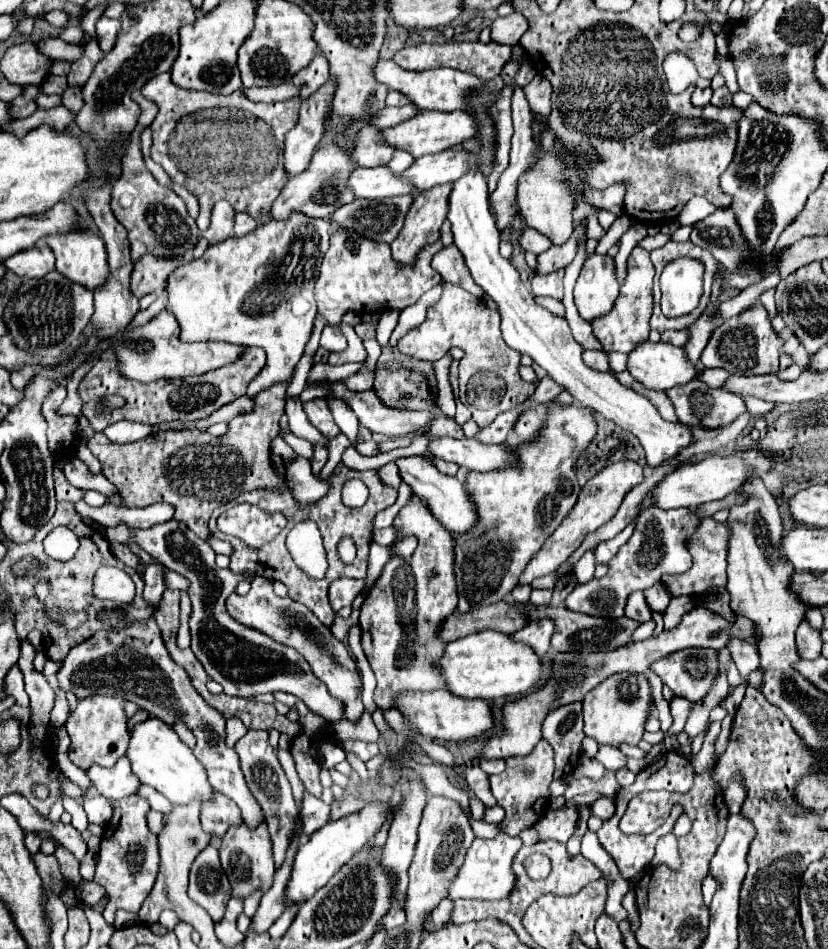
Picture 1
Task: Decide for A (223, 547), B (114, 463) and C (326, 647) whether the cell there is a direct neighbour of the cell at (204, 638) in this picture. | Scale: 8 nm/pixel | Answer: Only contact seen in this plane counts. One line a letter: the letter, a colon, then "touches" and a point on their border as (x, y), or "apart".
A: touches (211, 547)
B: touches (189, 528)
C: touches (286, 646)

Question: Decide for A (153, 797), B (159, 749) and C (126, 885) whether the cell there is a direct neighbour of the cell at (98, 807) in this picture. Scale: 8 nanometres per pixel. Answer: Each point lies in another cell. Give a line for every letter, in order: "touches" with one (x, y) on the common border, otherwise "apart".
A: apart
B: apart
C: touches (111, 814)

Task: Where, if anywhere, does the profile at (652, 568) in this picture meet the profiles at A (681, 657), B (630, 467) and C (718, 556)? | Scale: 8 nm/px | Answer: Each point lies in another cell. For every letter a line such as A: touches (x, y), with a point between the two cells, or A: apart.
A: apart
B: apart
C: touches (687, 551)

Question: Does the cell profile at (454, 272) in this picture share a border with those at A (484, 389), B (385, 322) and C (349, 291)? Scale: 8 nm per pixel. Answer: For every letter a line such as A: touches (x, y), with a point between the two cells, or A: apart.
A: touches (463, 289)
B: apart
C: touches (433, 267)

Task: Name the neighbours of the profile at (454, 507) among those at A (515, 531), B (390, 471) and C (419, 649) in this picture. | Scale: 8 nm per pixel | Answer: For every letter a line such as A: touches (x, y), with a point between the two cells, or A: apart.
A: touches (473, 507)
B: touches (398, 472)
C: touches (432, 513)

